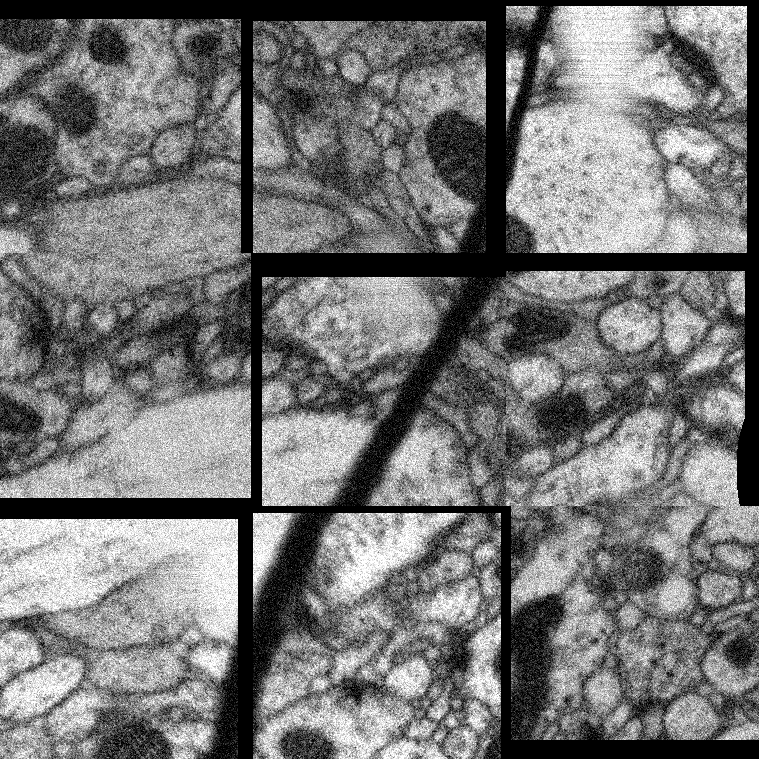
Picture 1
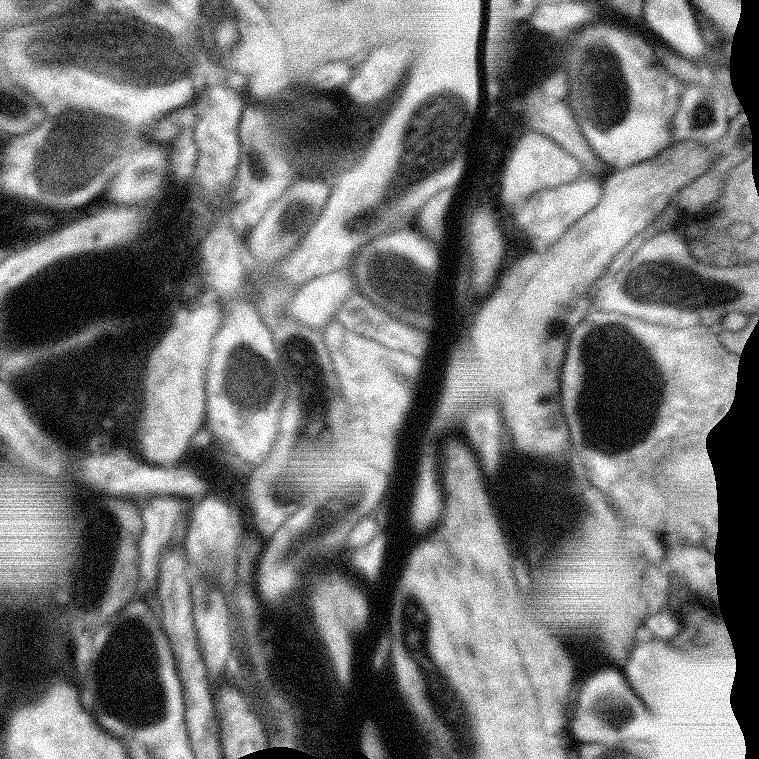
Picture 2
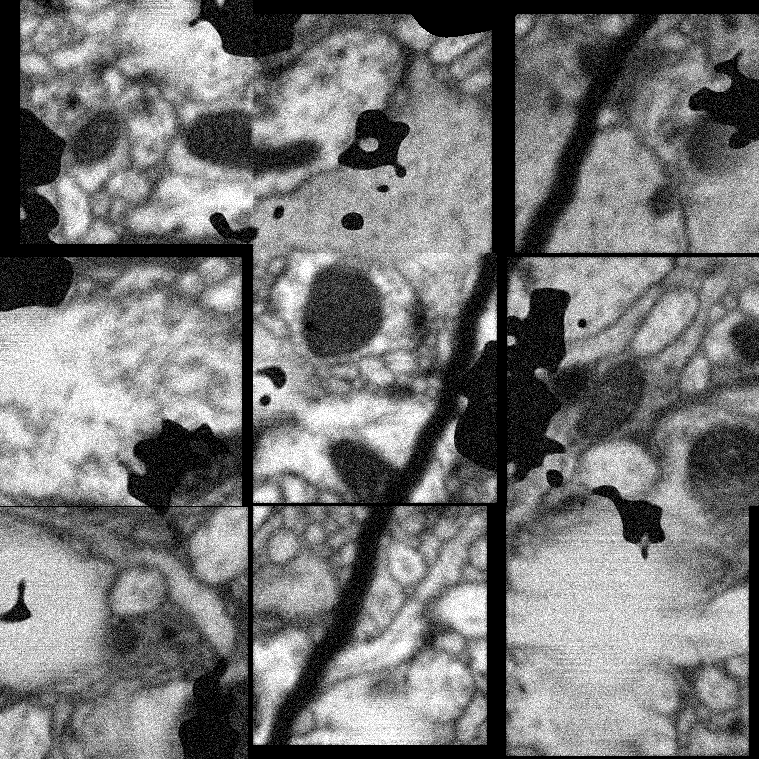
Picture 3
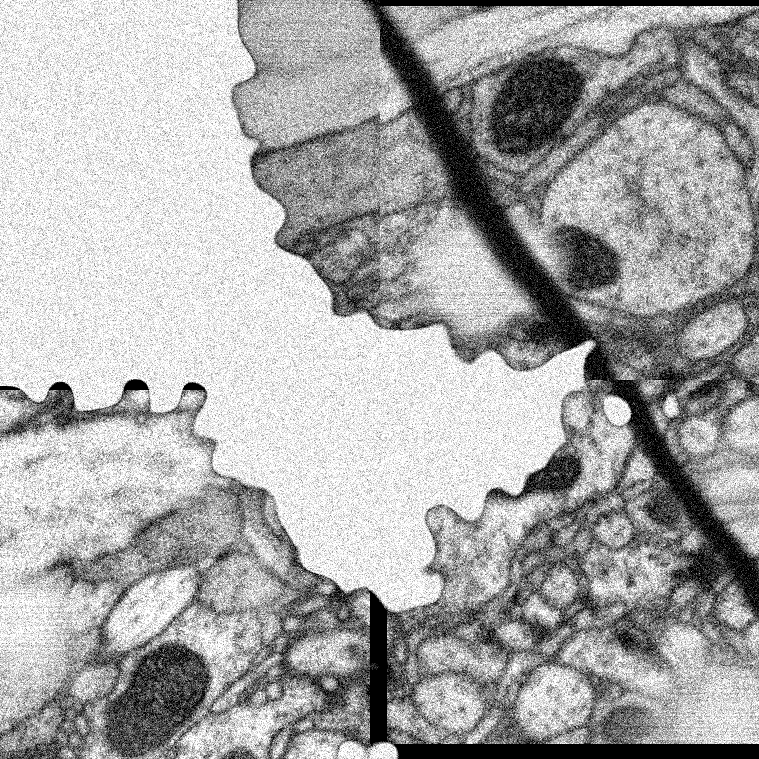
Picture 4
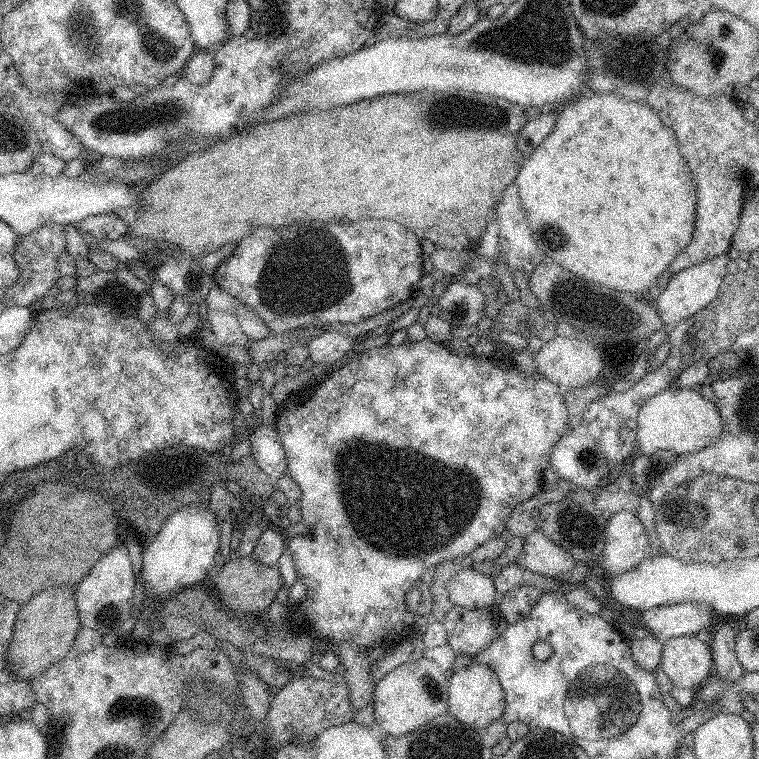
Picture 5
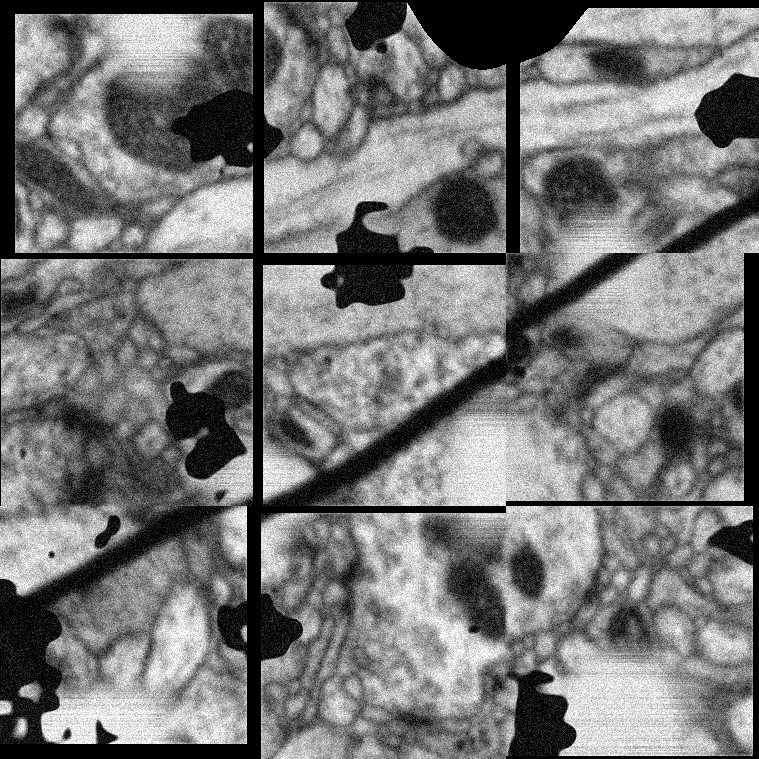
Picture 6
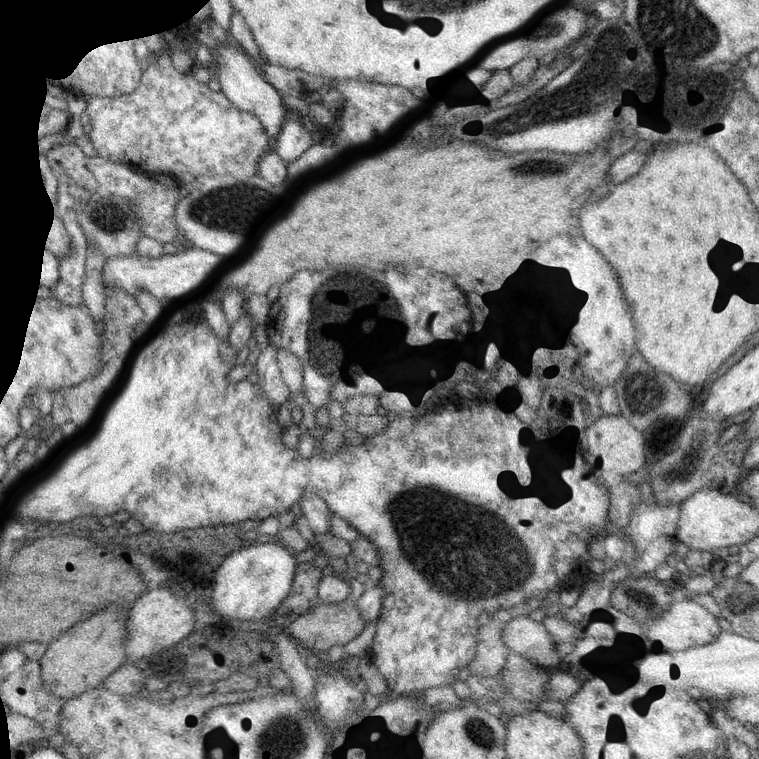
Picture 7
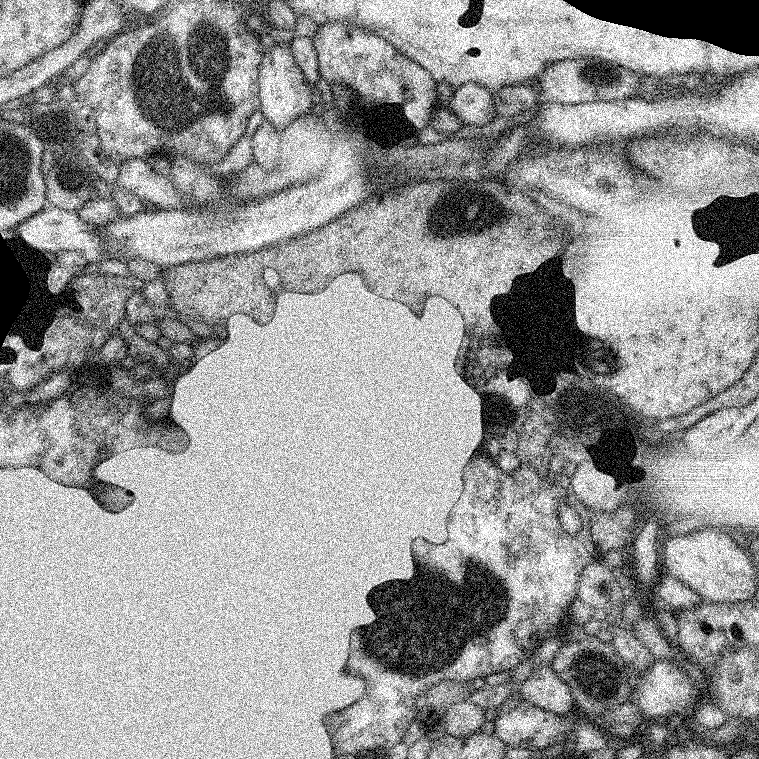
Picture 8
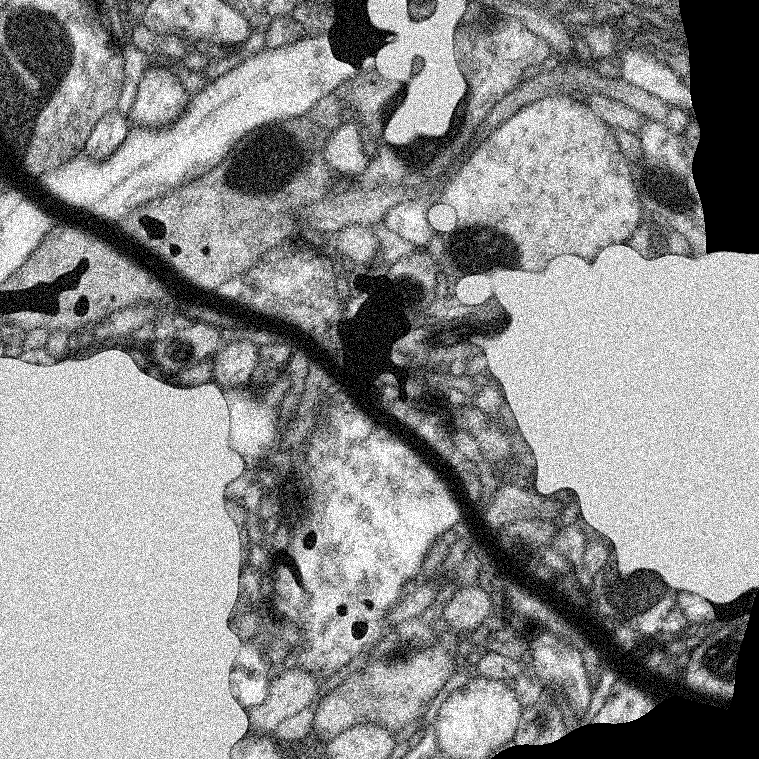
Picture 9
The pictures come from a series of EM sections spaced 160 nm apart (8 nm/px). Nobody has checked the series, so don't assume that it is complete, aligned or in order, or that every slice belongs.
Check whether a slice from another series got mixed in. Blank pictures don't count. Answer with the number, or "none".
2

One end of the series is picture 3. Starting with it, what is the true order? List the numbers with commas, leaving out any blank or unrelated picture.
3, 7, 5, 8, 6, 4, 9, 1

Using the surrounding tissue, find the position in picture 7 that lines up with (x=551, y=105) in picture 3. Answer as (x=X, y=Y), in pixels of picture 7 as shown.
(x=562, y=122)

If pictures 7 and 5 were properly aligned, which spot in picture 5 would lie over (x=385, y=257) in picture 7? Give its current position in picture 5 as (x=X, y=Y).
(x=342, y=209)

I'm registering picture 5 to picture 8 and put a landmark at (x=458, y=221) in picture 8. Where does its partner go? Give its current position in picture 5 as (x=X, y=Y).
(x=409, y=125)

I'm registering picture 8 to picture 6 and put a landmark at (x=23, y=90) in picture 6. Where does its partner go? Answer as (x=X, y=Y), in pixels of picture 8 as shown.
(x=55, y=54)

